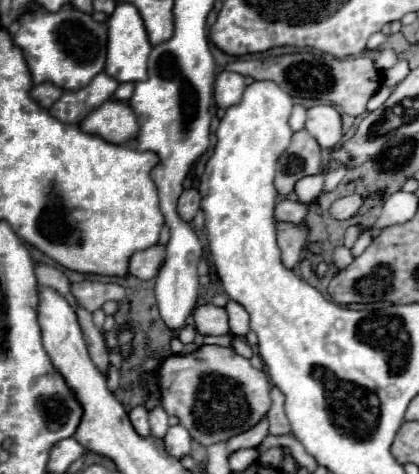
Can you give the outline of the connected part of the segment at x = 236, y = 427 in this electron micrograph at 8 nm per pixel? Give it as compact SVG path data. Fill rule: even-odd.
M203 344L191 354L159 356L159 368L145 372L141 376L141 382L145 390L145 408L151 410L155 406L161 406L169 416L179 418L179 424L185 426L191 438L205 448L217 442L227 442L229 438L251 430L269 414L271 408L271 398L269 398L271 382L267 374L263 370L253 368L247 358L239 356L229 346Z

